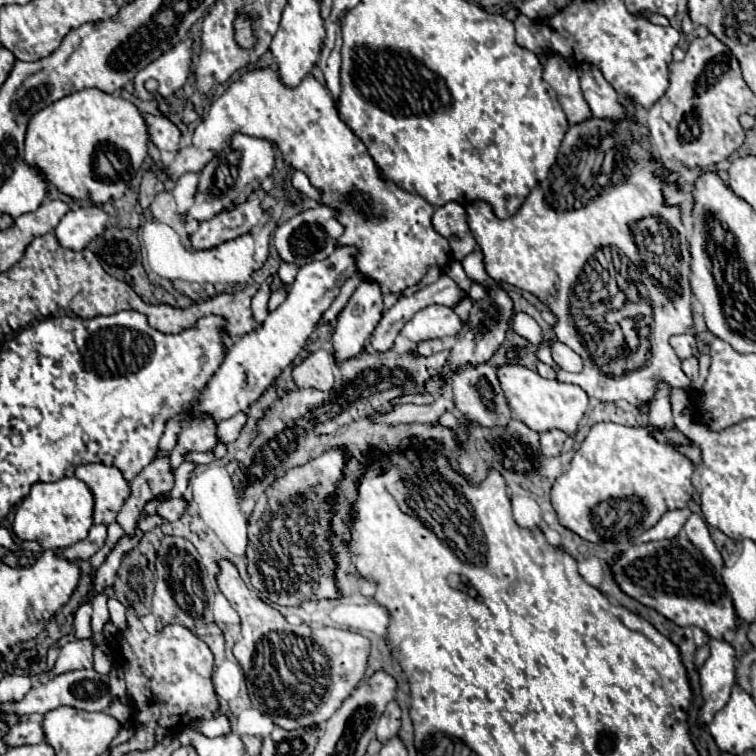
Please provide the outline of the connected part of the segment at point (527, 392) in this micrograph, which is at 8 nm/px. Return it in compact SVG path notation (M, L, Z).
M516 363L498 367L498 379L512 407L514 419L526 423L530 429L538 433L560 429L566 435L574 435L578 431L578 425L588 409L588 395L578 385L560 383L556 379L544 379L536 371L530 371Z

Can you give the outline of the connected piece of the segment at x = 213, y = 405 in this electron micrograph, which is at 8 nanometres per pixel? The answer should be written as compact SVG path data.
M336 247L328 259L314 261L302 267L296 275L296 281L290 287L286 301L268 315L260 331L244 335L236 345L232 345L226 351L224 363L194 403L196 413L212 413L216 421L222 421L230 419L238 411L246 411L298 357L312 331L316 329L322 311L326 311L332 305L342 283L354 273L356 267L352 247Z

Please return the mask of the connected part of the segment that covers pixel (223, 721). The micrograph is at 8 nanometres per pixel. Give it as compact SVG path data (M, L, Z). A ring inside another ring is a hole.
M214 715L212 719L194 721L188 727L206 735L206 737L222 737L222 735L232 733L232 725L230 725L230 719L226 715Z

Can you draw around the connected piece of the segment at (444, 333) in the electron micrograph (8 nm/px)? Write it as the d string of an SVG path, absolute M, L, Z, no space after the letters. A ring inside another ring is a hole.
M430 305L420 309L400 331L402 337L420 343L428 339L454 337L462 329L462 319L444 305Z

